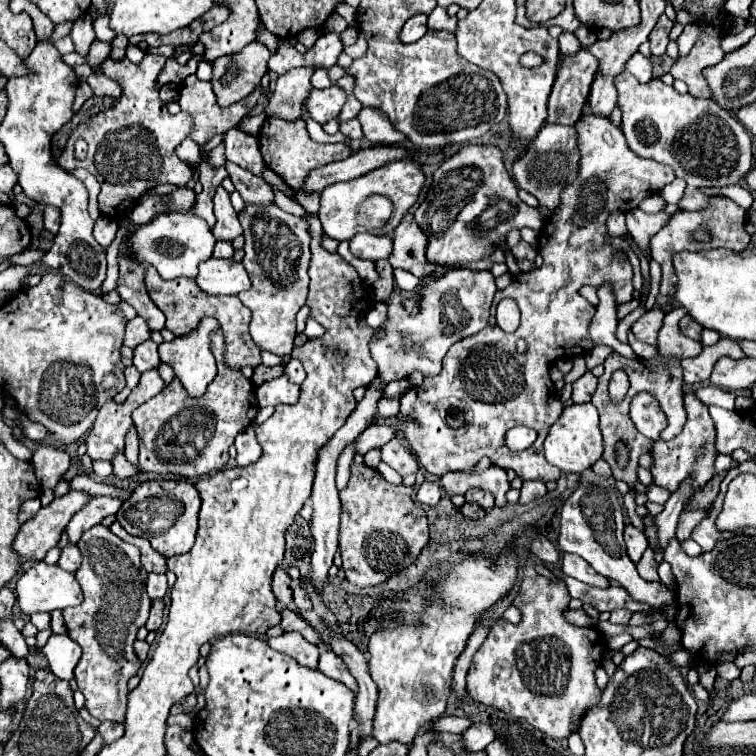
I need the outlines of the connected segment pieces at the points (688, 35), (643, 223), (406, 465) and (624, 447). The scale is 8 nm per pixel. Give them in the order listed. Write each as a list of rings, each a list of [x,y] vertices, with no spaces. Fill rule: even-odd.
[[[687,24],[681,35],[677,40],[678,48],[680,48],[680,56],[684,58],[690,50],[692,50],[692,44],[698,40],[701,33],[701,29],[695,24]]]
[[[640,208],[630,210],[626,214],[626,226],[646,256],[648,256],[648,242],[654,236],[654,232],[658,232],[658,228],[662,228],[662,224],[666,224],[666,216],[670,216],[670,214],[666,214],[666,212],[646,214]]]
[[[396,438],[390,440],[390,444],[384,444],[380,452],[382,452],[382,462],[392,466],[400,476],[418,472],[418,462],[414,460],[414,454],[406,446],[402,446],[400,440]]]
[[[618,440],[616,442],[616,462],[620,468],[624,468],[628,464],[628,456],[630,456],[630,448],[624,440]]]

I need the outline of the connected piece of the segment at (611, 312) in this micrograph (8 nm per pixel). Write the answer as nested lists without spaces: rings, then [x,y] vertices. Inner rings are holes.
[[[602,284],[598,288],[598,298],[600,304],[596,306],[596,314],[594,320],[590,324],[590,334],[592,340],[596,344],[606,344],[610,346],[614,352],[618,352],[620,356],[626,358],[638,358],[634,354],[634,350],[630,346],[624,346],[618,336],[616,336],[616,326],[618,326],[618,318],[616,318],[616,298],[614,298],[614,288],[610,284]]]

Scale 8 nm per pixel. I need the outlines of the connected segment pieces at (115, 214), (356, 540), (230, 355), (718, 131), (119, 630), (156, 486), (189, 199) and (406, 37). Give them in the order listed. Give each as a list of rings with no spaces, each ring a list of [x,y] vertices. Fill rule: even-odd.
[[[146,54],[140,64],[132,64],[130,60],[114,62],[106,58],[102,62],[104,74],[122,80],[122,96],[114,102],[110,110],[104,110],[92,116],[88,122],[80,124],[68,138],[66,148],[58,156],[58,164],[64,170],[84,168],[92,172],[102,190],[98,194],[100,212],[112,220],[126,218],[130,206],[150,188],[158,184],[188,184],[192,180],[192,170],[176,156],[174,148],[186,138],[190,132],[190,116],[178,112],[172,116],[166,110],[166,104],[158,96],[156,78],[164,68],[166,58],[156,54]],[[76,138],[84,138],[88,142],[86,160],[74,158],[74,142]]]
[[[352,464],[352,476],[348,488],[340,494],[340,502],[342,568],[346,572],[346,580],[358,588],[378,586],[408,568],[430,540],[426,514],[412,500],[412,488],[386,482],[378,470],[366,468],[366,464]]]
[[[146,268],[144,283],[148,288],[148,294],[152,302],[164,312],[166,318],[165,327],[174,334],[182,336],[186,332],[192,332],[198,322],[206,316],[218,318],[225,340],[224,362],[230,370],[242,370],[244,366],[256,368],[260,364],[260,348],[252,342],[248,334],[248,322],[250,322],[250,310],[238,300],[238,296],[210,296],[202,292],[192,278],[178,278],[178,280],[162,280],[154,268]]]
[[[622,72],[616,80],[618,106],[622,108],[622,132],[630,150],[640,158],[652,158],[656,162],[674,168],[676,178],[686,182],[684,196],[680,198],[680,210],[702,210],[710,206],[708,194],[702,188],[722,188],[740,184],[752,168],[752,140],[750,134],[738,124],[738,120],[724,108],[718,108],[714,100],[696,98],[692,94],[678,94],[674,86],[666,86],[654,78],[648,84],[638,84],[630,72]]]
[[[102,524],[84,532],[78,548],[84,562],[76,572],[76,580],[84,592],[84,602],[76,608],[62,610],[68,636],[82,648],[82,658],[74,676],[78,690],[86,698],[86,710],[94,718],[124,722],[128,680],[140,668],[132,644],[138,628],[146,624],[150,612],[150,598],[146,596],[148,574],[140,566],[138,548],[120,540]]]
[[[152,480],[136,486],[132,498],[122,504],[116,518],[128,534],[148,538],[156,552],[160,552],[166,558],[172,558],[192,548],[198,532],[198,510],[200,496],[192,484],[182,480],[178,482]]]
[[[186,188],[176,190],[176,192],[174,192],[174,200],[176,200],[174,208],[176,208],[176,212],[180,212],[180,210],[188,210],[190,204],[194,204],[194,196],[196,196],[194,190],[186,190]]]
[[[414,14],[412,18],[408,18],[408,22],[404,24],[404,28],[400,32],[400,40],[408,42],[408,44],[420,40],[426,34],[426,30],[428,30],[426,22],[428,22],[426,14]]]

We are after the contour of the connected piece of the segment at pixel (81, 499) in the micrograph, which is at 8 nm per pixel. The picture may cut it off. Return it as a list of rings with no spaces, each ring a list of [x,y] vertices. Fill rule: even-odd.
[[[70,490],[68,494],[54,498],[20,528],[14,550],[22,560],[42,560],[46,552],[58,544],[74,512],[82,510],[92,498],[94,496],[82,490]]]

